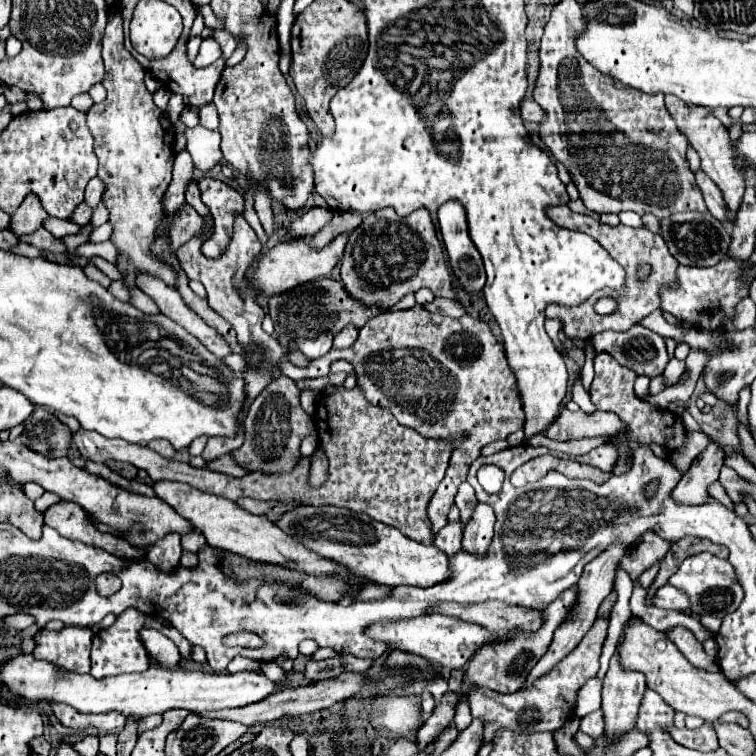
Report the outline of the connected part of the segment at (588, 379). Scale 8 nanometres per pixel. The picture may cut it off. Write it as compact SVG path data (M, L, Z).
M590 342L586 344L586 364L582 368L582 384L584 384L584 390L590 392L590 384L592 384L592 378L594 378L594 368L592 368L592 350L590 350Z

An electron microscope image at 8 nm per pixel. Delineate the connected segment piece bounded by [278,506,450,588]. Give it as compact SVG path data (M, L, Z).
M298 506L280 518L278 526L304 542L316 554L324 554L326 558L336 558L336 562L344 562L348 570L356 570L356 574L368 574L372 582L384 586L420 586L430 588L434 584L446 582L450 578L448 554L436 548L434 544L424 546L400 534L396 528L390 528L382 522L372 520L368 514L358 514L348 508L332 508L332 506Z

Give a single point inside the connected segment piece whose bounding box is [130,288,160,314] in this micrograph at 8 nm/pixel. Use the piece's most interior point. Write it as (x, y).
(139, 299)

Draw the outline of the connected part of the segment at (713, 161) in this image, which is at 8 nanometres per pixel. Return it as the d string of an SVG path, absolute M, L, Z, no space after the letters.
M666 96L666 108L668 108L670 116L676 120L678 130L686 136L688 144L698 152L702 170L704 170L704 172L714 180L714 184L720 188L722 198L724 198L726 208L728 208L728 220L734 222L734 220L736 220L736 212L738 212L738 208L740 208L740 204L742 204L744 178L740 176L740 170L738 170L736 164L734 164L734 148L732 148L732 142L730 142L730 138L728 138L726 126L724 126L718 118L714 118L708 108L686 104L686 102L682 102L682 100L676 98L676 96Z

